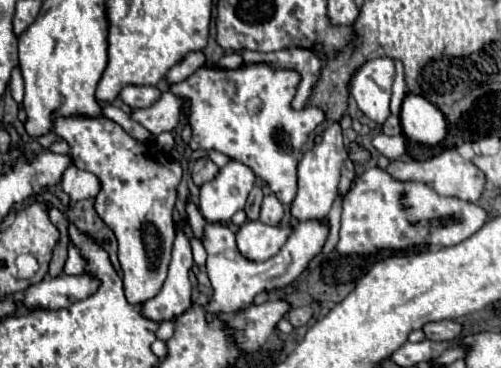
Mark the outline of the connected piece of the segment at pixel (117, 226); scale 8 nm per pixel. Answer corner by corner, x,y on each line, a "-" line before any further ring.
57,117
55,133
69,143
71,161
79,169
91,171
101,179
101,193
97,195
95,209
117,237
127,301
131,305
141,305
153,299
163,287
171,261
175,239
173,207
181,181
181,165
159,151
151,141
135,141
115,121
105,117

